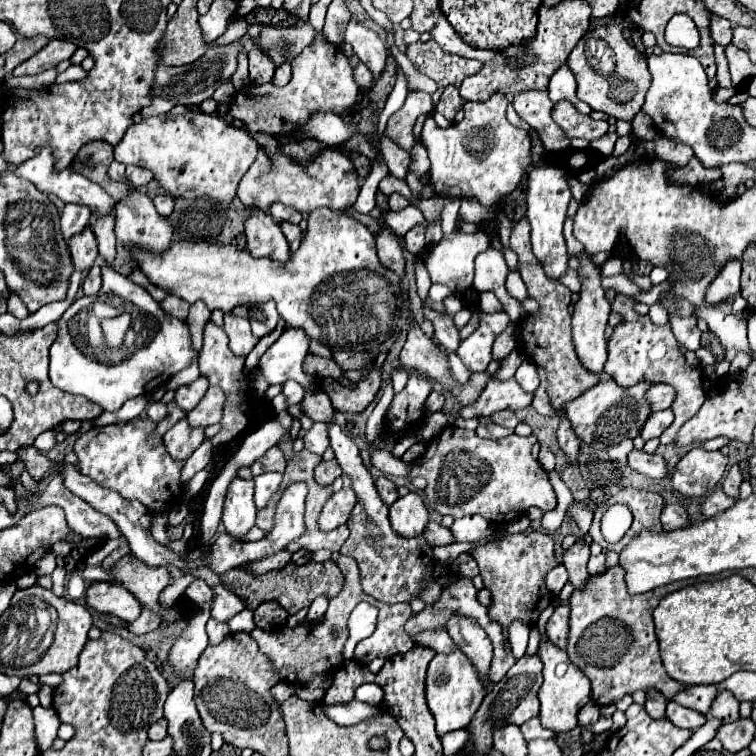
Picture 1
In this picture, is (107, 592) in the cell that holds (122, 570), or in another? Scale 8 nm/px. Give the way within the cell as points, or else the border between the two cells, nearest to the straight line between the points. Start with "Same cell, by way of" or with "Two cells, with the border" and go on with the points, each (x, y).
Two cells, with the border (88, 584), (106, 580), (108, 582), (121, 583), (125, 589), (128, 589), (135, 595), (142, 603), (142, 606)

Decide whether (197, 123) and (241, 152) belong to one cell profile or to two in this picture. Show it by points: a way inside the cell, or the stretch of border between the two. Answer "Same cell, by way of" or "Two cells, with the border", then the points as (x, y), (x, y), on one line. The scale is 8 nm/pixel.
Same cell, by way of (216, 141)

